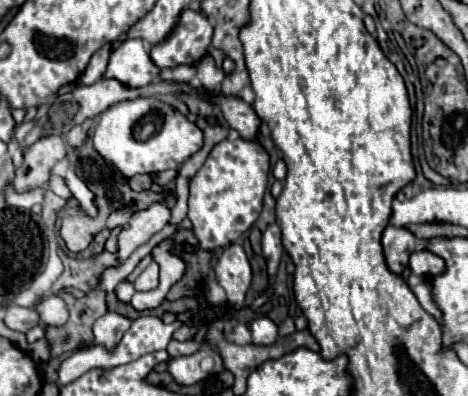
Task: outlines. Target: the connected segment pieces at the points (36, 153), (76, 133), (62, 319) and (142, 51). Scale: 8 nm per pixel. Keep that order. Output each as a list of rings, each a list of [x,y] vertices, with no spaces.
[[[43,136],[25,150],[21,170],[15,170],[15,190],[29,190],[47,184],[51,168],[65,158],[65,142],[61,136]]]
[[[87,120],[85,124],[81,124],[81,126],[73,126],[69,132],[67,132],[67,144],[69,146],[73,146],[73,148],[79,148],[83,142],[85,142],[85,138],[87,138],[87,130],[91,128],[91,120]]]
[[[47,294],[43,302],[37,306],[37,312],[41,316],[41,324],[49,324],[49,326],[63,326],[69,316],[63,298],[57,294]]]
[[[123,40],[119,44],[119,48],[111,54],[105,76],[121,80],[127,86],[145,86],[145,84],[151,84],[151,82],[159,80],[159,68],[149,58],[149,48],[147,48],[147,44],[143,40]]]

